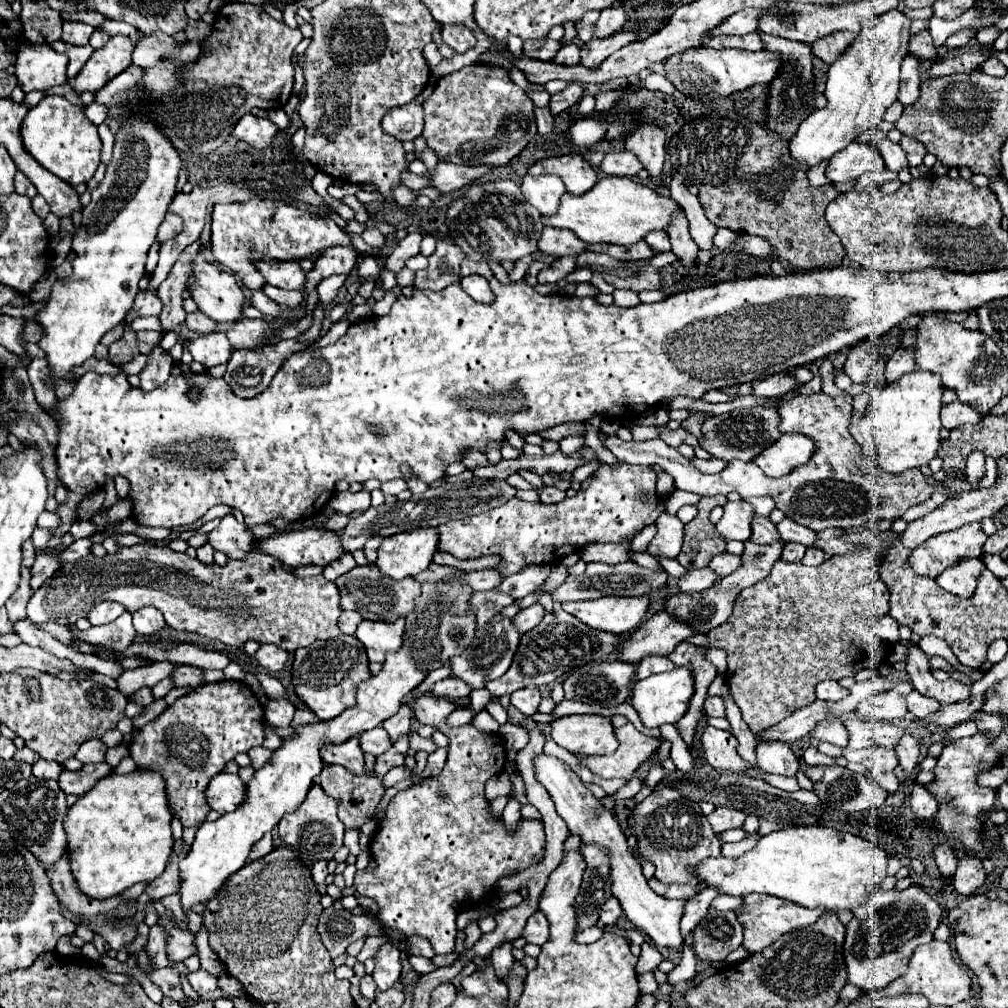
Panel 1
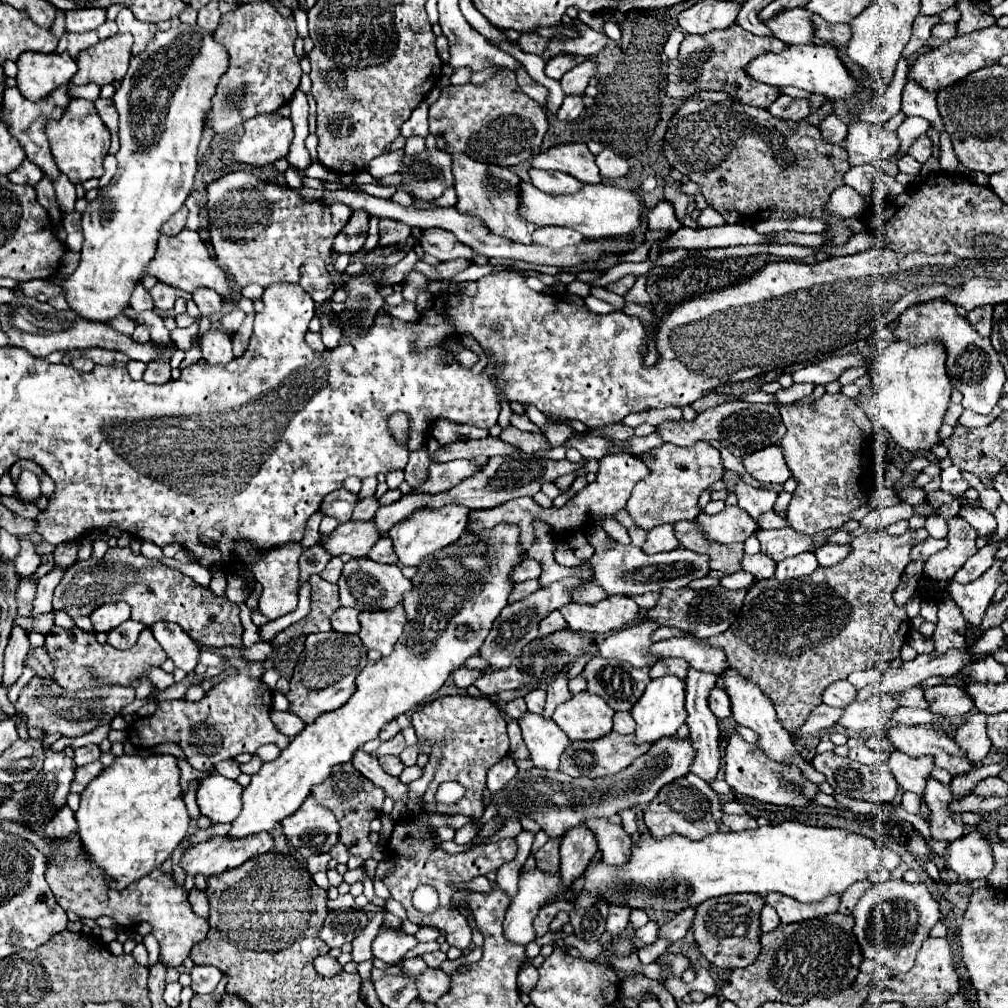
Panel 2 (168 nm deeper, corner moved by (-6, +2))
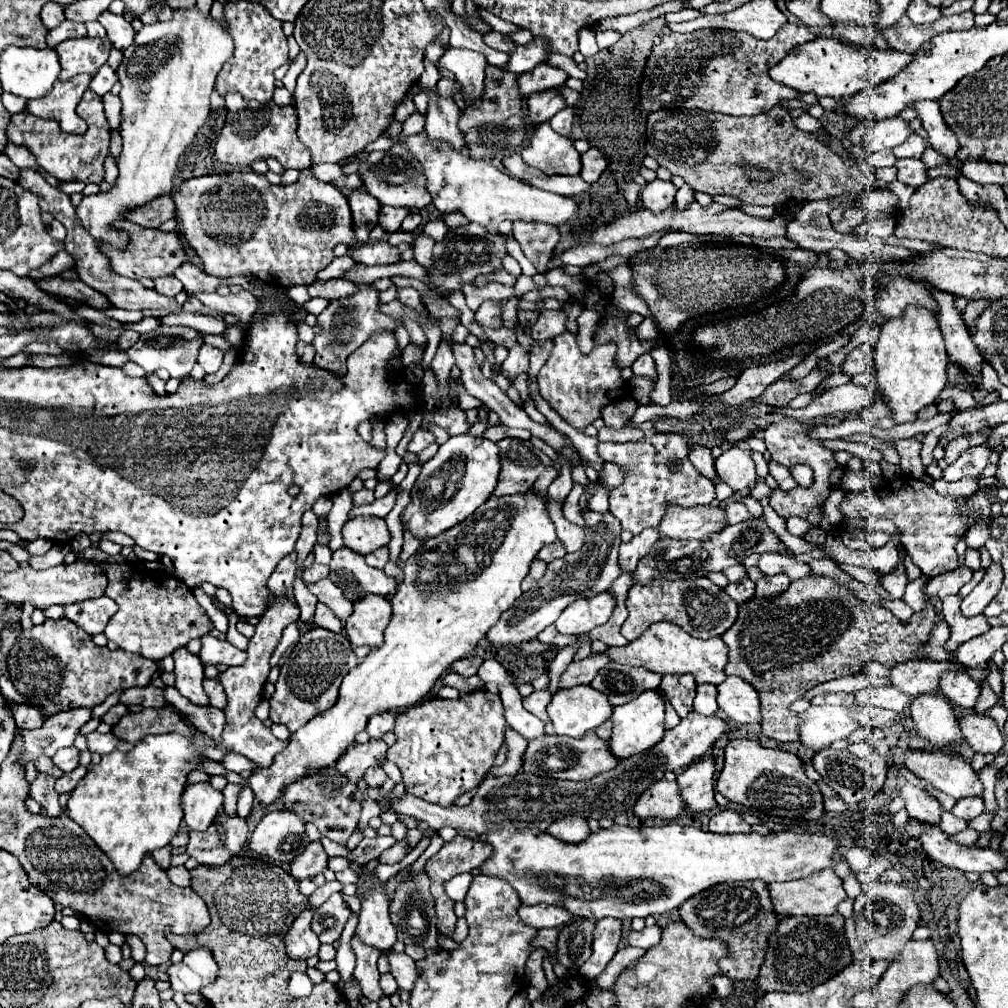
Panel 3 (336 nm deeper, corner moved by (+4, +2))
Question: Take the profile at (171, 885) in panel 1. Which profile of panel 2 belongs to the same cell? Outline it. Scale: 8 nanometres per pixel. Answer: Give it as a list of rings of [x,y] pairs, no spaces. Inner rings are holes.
[[[257,833],[243,837],[241,841],[227,841],[227,837],[213,837],[203,843],[189,845],[179,861],[185,875],[213,877],[223,871],[243,865],[247,859],[269,853],[273,849],[273,837],[269,833]]]

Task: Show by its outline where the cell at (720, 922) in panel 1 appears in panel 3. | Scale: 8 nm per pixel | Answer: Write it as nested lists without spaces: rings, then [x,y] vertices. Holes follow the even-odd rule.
[[[737,881],[723,883],[705,889],[703,893],[691,897],[679,907],[681,921],[695,933],[703,937],[723,937],[727,945],[731,945],[731,957],[723,957],[719,967],[723,975],[739,981],[755,981],[759,977],[759,969],[765,961],[769,935],[777,931],[779,917],[773,911],[773,903],[769,897],[769,887],[765,881]]]

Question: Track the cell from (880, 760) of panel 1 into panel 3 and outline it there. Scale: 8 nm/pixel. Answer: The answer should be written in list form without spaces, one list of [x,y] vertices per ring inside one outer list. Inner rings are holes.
[[[905,785],[901,789],[901,797],[905,799],[905,807],[907,807],[909,817],[919,819],[929,825],[941,823],[941,807],[935,797],[923,793],[921,789],[917,789],[913,785]]]

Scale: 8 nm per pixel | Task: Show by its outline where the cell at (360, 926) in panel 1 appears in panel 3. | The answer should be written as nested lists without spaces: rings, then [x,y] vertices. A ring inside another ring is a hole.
[[[333,893],[321,907],[317,907],[311,929],[317,933],[321,943],[333,943],[341,937],[345,921],[349,919],[351,909],[343,899],[343,893]]]

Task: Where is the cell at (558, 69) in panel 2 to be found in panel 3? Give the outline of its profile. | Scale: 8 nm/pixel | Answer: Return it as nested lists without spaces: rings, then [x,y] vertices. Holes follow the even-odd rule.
[[[545,63],[537,65],[533,71],[527,71],[523,75],[517,77],[517,85],[521,95],[531,95],[531,93],[541,93],[547,89],[555,89],[559,85],[563,85],[567,79],[567,75],[561,69],[549,67]]]

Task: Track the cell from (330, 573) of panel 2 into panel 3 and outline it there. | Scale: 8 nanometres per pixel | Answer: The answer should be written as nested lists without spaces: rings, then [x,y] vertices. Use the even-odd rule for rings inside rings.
[[[313,563],[309,569],[303,571],[303,581],[305,583],[317,583],[321,579],[325,579],[329,573],[327,573],[327,565],[317,565]]]

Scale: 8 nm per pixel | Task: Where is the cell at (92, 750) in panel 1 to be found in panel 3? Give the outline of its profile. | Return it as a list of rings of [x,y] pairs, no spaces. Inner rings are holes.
[[[75,747],[59,749],[59,753],[55,753],[53,761],[55,761],[57,769],[61,769],[63,773],[69,773],[69,771],[73,771],[79,765],[79,751]]]

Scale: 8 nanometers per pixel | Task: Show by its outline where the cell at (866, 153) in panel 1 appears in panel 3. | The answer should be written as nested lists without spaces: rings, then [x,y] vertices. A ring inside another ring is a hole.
[[[903,117],[877,121],[865,137],[865,147],[869,153],[893,149],[893,147],[901,145],[911,133],[913,133],[913,129],[909,127],[909,123]]]

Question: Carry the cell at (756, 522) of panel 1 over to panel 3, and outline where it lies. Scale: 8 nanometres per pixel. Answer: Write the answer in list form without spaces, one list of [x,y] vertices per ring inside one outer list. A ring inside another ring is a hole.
[[[691,445],[689,459],[695,465],[695,469],[701,471],[707,479],[717,481],[715,479],[715,469],[713,469],[713,455],[711,455],[709,447],[705,447],[705,445]]]

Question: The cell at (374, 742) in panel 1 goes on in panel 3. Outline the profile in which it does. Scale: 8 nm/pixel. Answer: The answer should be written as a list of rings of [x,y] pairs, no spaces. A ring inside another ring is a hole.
[[[391,711],[375,713],[367,723],[367,733],[371,737],[383,737],[387,731],[393,731],[393,725],[395,725],[395,717]]]

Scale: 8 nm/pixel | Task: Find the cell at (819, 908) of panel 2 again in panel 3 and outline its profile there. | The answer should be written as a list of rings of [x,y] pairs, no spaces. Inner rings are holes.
[[[821,869],[809,877],[787,881],[787,883],[771,883],[771,901],[779,915],[833,915],[837,913],[837,905],[847,897],[843,889],[843,881],[837,877],[833,869]]]

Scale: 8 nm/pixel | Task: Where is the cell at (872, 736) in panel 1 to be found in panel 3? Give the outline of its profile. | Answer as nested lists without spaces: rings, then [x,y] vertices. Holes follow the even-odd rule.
[[[909,751],[905,765],[919,779],[931,783],[935,789],[955,797],[983,797],[983,783],[971,765],[951,753],[927,753],[927,751]]]

